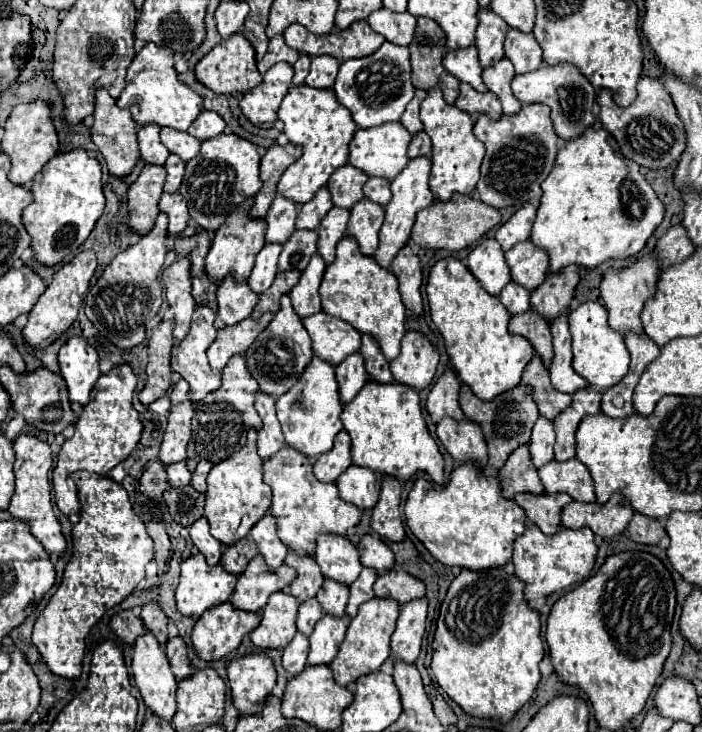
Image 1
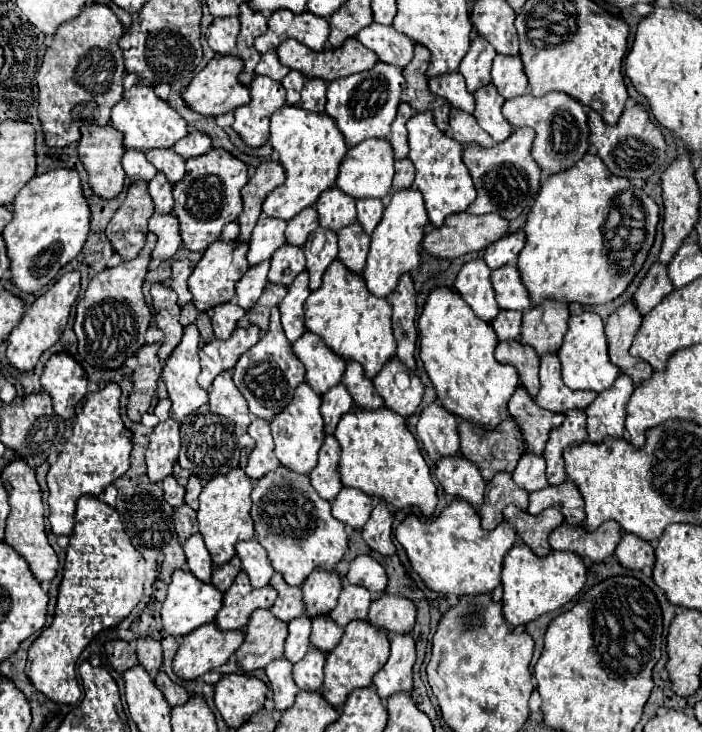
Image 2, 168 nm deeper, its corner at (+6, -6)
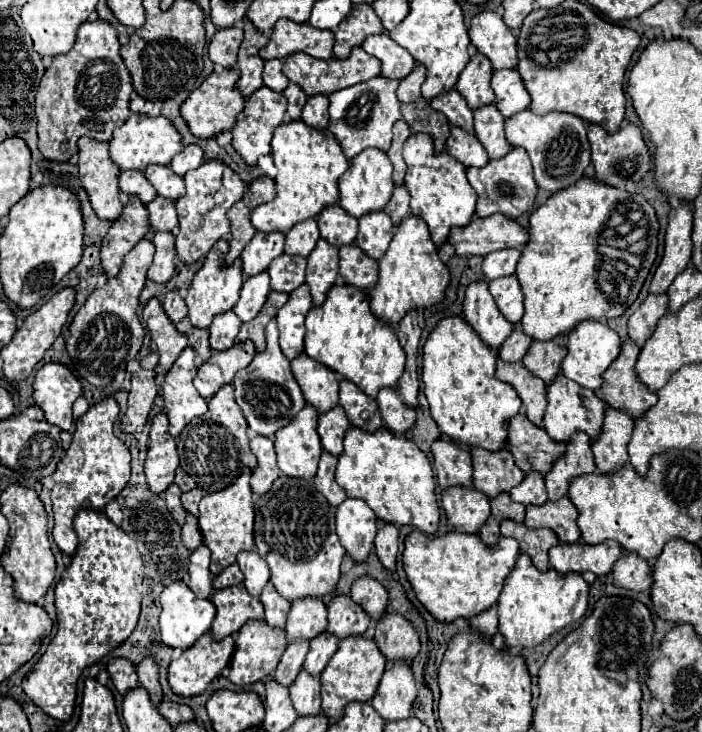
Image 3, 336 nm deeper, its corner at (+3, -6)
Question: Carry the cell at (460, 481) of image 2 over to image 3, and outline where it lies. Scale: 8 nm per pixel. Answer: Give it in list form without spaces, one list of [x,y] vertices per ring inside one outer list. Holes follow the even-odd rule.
[[[452,485],[442,491],[442,507],[448,515],[448,523],[466,533],[478,533],[480,525],[488,519],[490,499],[474,487]]]

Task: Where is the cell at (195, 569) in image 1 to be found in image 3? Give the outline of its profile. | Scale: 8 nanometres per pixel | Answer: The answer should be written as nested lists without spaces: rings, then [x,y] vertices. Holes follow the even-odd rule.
[[[174,581],[170,583],[162,595],[160,595],[160,603],[162,603],[162,613],[160,613],[160,633],[162,633],[162,641],[170,647],[180,647],[180,649],[188,649],[196,643],[196,639],[204,633],[210,631],[212,619],[216,615],[216,607],[212,605],[210,599],[200,599],[192,593],[192,589],[184,583],[184,581]]]

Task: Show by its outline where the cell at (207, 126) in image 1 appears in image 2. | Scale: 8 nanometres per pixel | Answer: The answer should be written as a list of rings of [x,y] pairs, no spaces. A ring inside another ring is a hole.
[[[189,131],[187,137],[183,137],[181,141],[177,141],[177,145],[173,145],[175,153],[179,153],[183,159],[191,159],[191,157],[199,157],[209,153],[211,149],[211,139],[205,133],[199,131]]]

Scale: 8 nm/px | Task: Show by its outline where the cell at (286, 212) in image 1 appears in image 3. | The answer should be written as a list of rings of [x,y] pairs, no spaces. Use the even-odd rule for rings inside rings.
[[[260,233],[252,237],[250,245],[242,251],[242,269],[246,275],[256,275],[260,271],[266,271],[270,261],[278,257],[284,251],[284,233]]]

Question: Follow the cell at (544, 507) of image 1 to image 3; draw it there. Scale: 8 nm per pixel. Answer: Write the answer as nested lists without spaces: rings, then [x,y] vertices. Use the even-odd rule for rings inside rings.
[[[504,519],[500,525],[500,533],[504,537],[514,537],[520,543],[520,551],[530,555],[530,559],[538,571],[546,571],[550,567],[548,549],[558,543],[558,537],[552,529],[546,529],[546,527],[528,529],[524,523]]]

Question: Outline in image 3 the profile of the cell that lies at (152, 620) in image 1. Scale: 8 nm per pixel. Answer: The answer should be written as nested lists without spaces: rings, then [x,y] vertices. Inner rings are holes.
[[[146,657],[136,669],[138,669],[140,685],[148,689],[152,703],[158,705],[162,701],[162,687],[158,683],[158,663],[154,661],[154,657]]]

